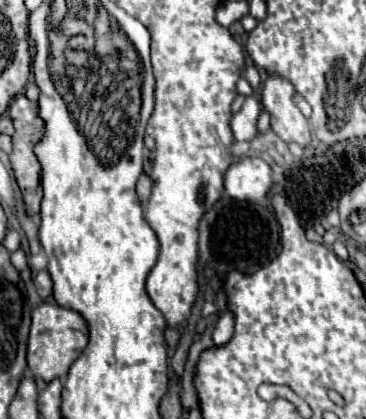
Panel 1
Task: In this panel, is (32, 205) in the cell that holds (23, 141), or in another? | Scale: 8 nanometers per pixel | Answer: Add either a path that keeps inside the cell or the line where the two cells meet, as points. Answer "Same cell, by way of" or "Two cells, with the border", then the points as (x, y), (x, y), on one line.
Same cell, by way of (25, 173)

